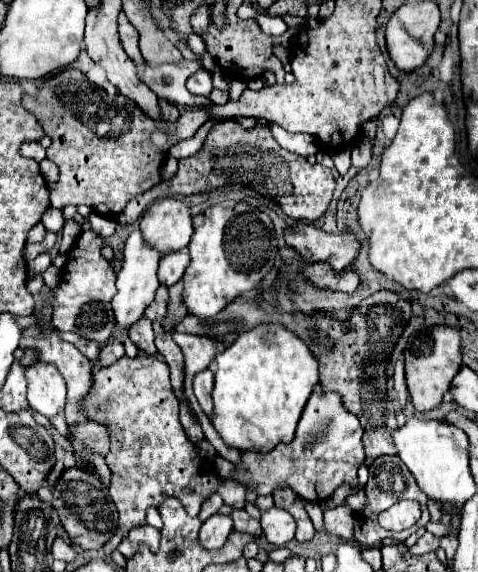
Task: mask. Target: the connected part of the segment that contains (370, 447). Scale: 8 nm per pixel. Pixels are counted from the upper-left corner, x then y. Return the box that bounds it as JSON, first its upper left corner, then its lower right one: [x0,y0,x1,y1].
[175,291,411,465]

